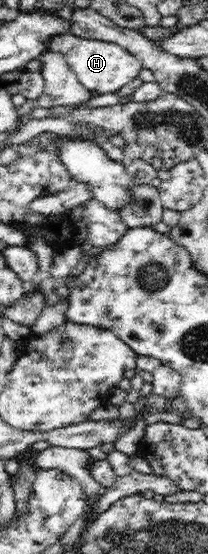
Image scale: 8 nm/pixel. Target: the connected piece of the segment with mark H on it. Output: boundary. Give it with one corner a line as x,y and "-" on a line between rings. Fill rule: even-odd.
71,32
51,37
49,49
60,53
66,59
66,63
83,86
99,94
119,91
123,85
138,77
143,69
141,60
124,47
99,39
85,39

